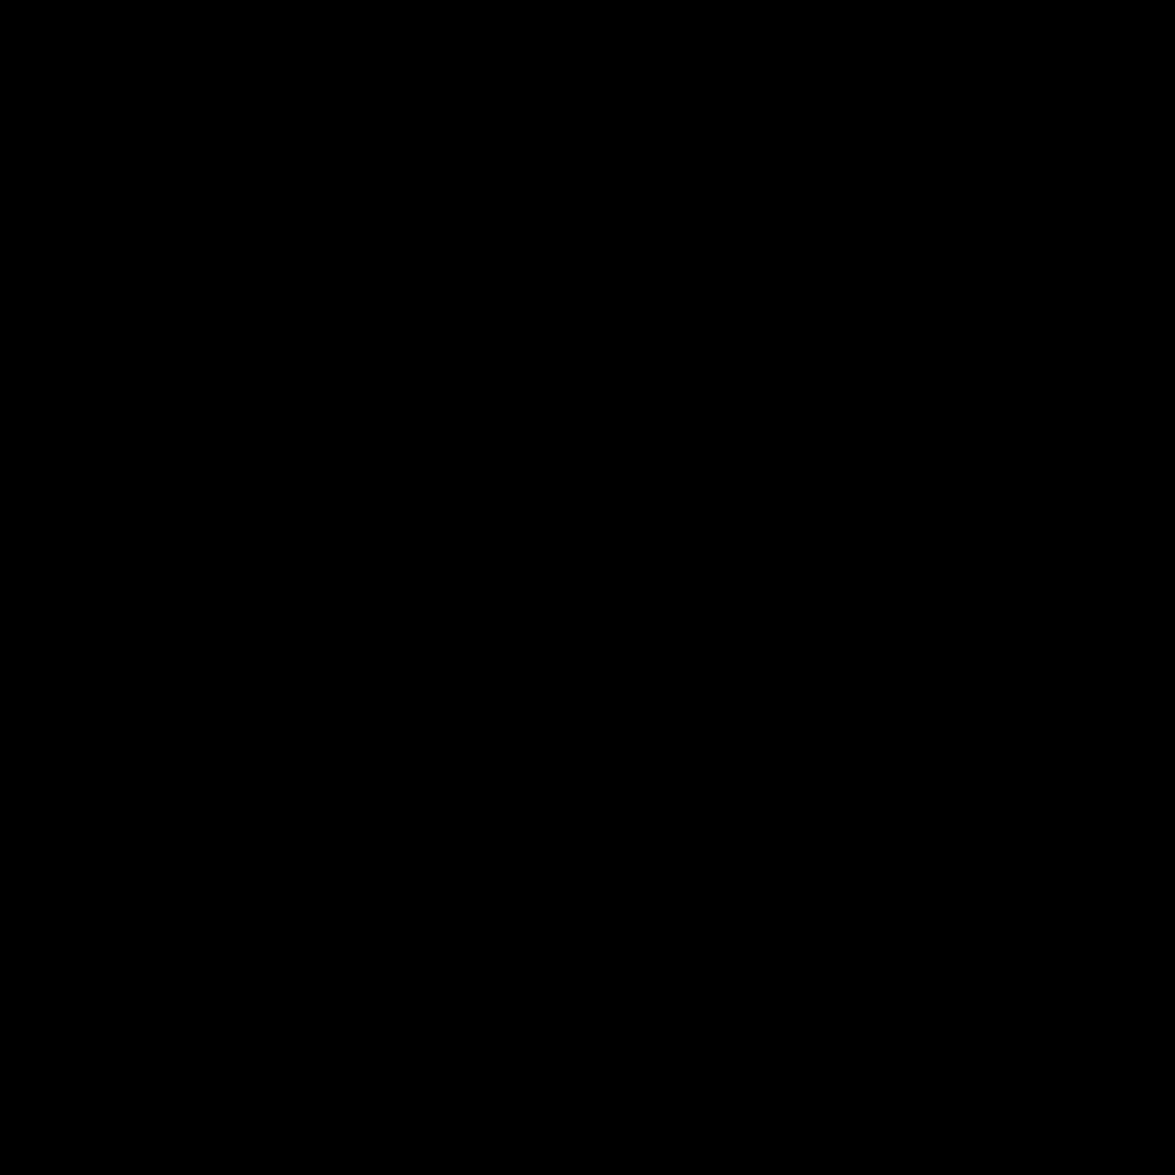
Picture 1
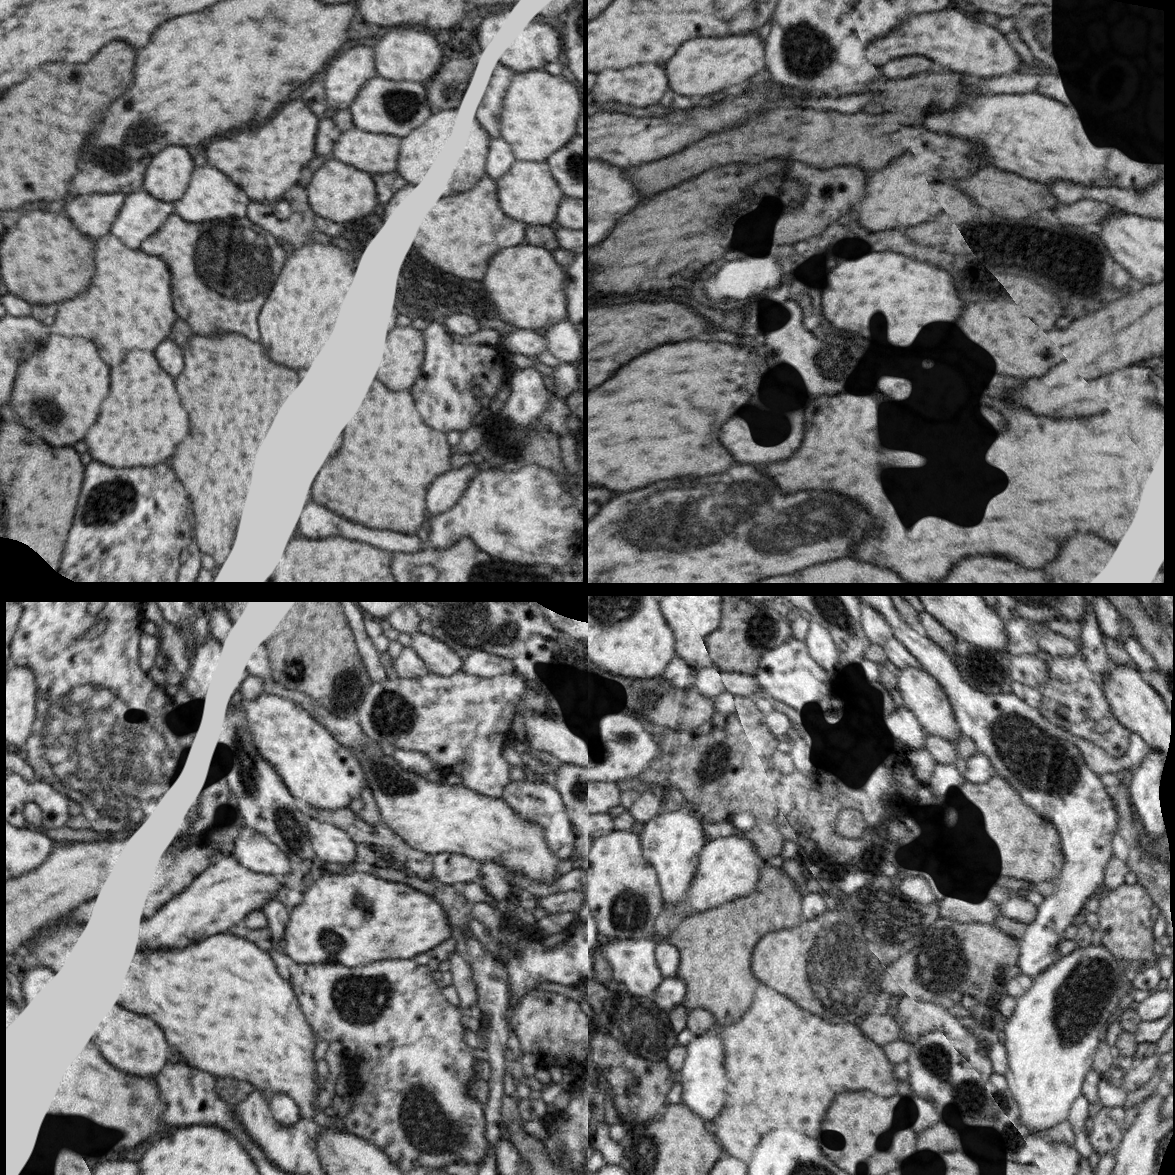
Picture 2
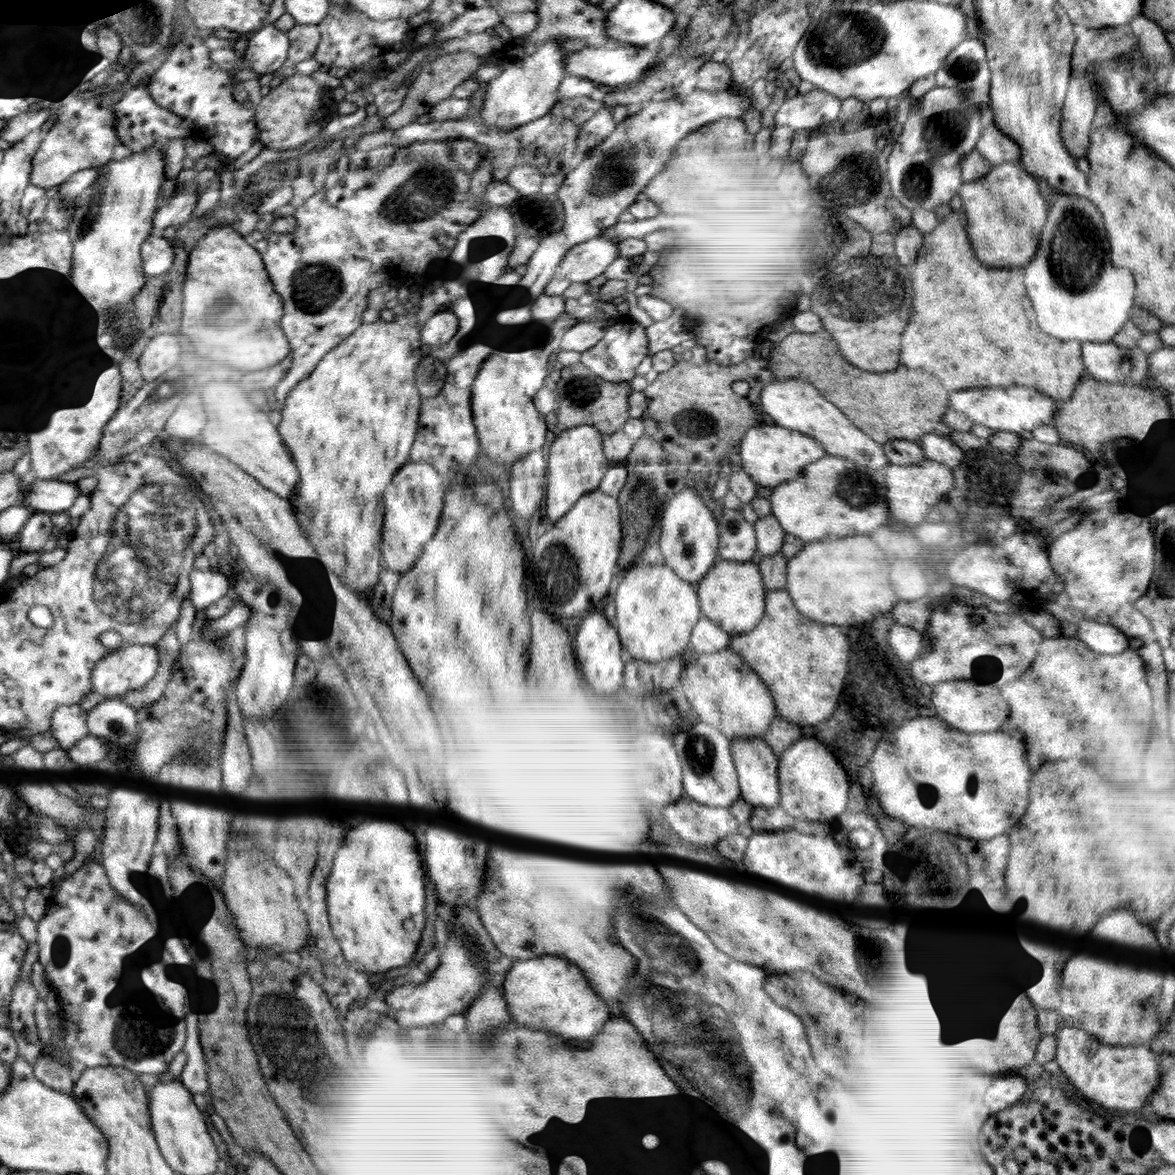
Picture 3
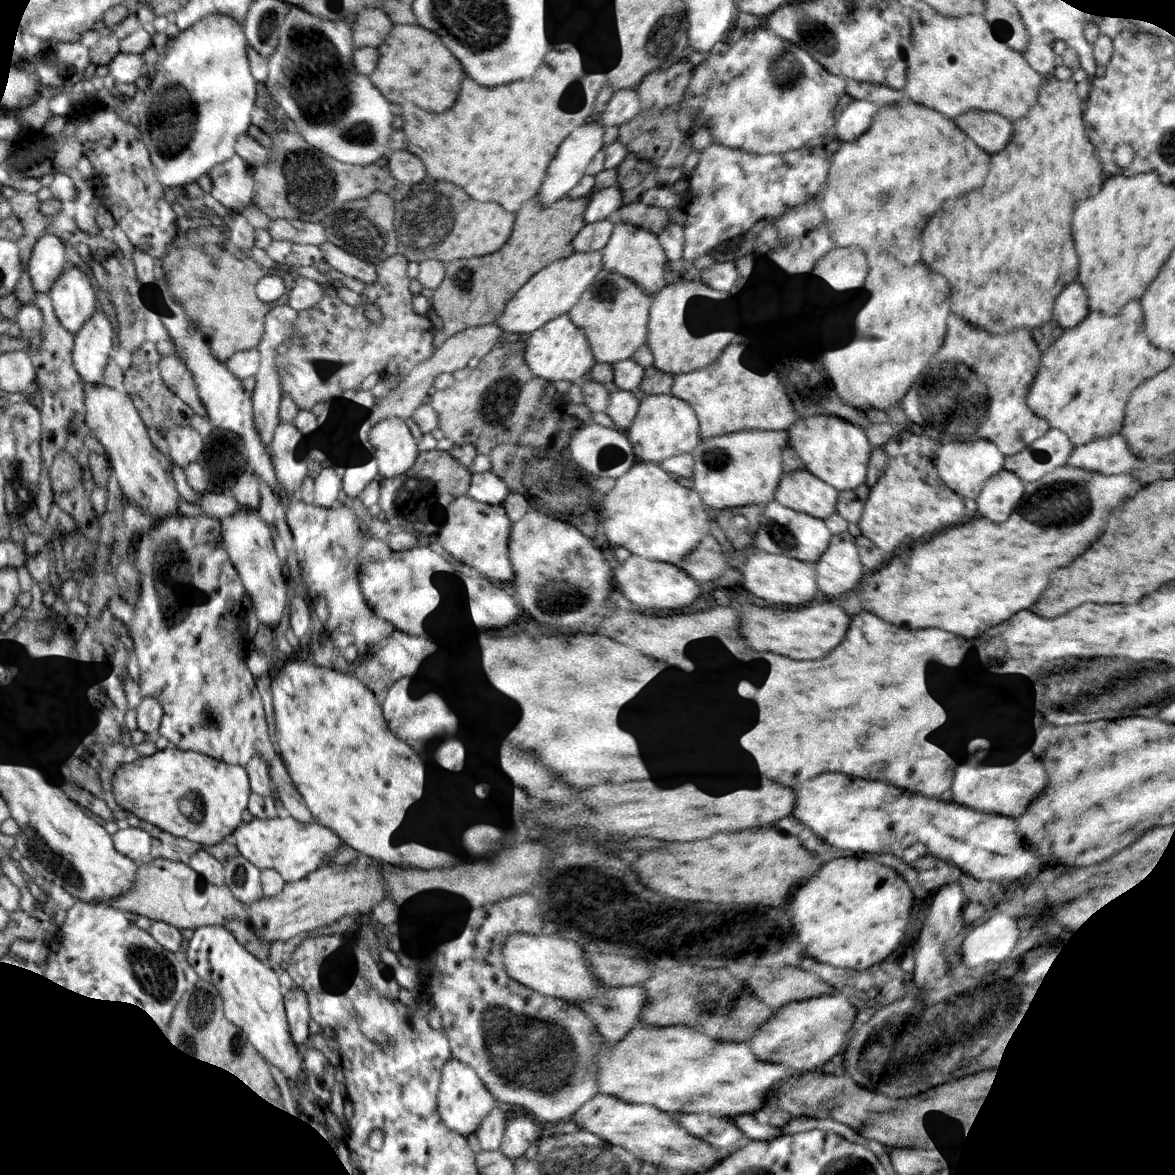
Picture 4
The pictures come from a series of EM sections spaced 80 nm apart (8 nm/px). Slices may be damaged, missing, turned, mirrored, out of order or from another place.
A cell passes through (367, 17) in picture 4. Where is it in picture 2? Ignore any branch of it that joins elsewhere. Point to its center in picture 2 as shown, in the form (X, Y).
(938, 1138)

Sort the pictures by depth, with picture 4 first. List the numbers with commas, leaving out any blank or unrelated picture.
4, 3, 2

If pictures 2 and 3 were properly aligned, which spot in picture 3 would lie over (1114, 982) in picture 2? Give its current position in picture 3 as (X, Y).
(828, 19)

